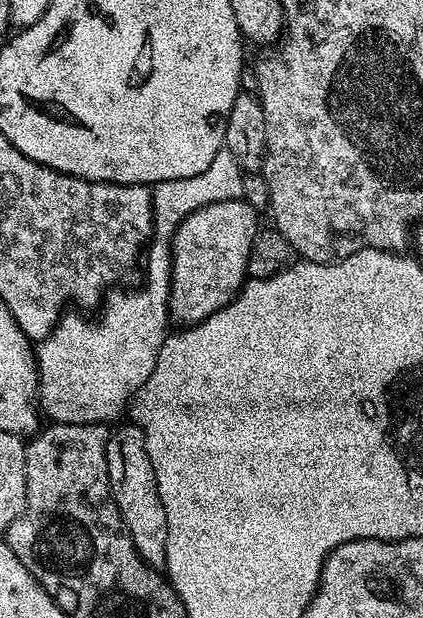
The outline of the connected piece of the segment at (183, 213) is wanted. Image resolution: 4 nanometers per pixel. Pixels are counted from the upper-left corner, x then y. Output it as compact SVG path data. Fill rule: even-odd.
M224 147L216 155L216 159L212 159L212 163L208 163L205 171L200 171L200 175L192 175L188 179L168 179L161 181L152 186L154 194L154 236L148 242L148 248L144 253L144 269L146 265L146 282L139 289L130 289L127 293L118 293L122 291L111 291L106 294L104 304L101 306L100 312L97 314L98 321L93 321L93 316L83 315L78 311L63 312L62 318L58 320L54 330L42 341L36 345L36 360L38 362L38 391L37 400L40 402L40 409L43 414L50 416L51 422L59 425L100 425L110 423L113 417L118 417L121 413L127 412L128 406L133 401L134 396L140 391L140 387L144 387L144 383L148 383L148 377L152 375L152 367L156 367L156 355L160 355L160 347L164 343L164 339L168 335L166 324L171 324L170 316L170 272L172 271L172 259L170 258L170 243L174 240L174 233L180 227L180 223L184 219L188 219L188 215L192 215L192 211L196 211L200 207L204 207L208 203L224 203L225 201L236 201L242 197L244 191L244 170L236 163L236 159Z

